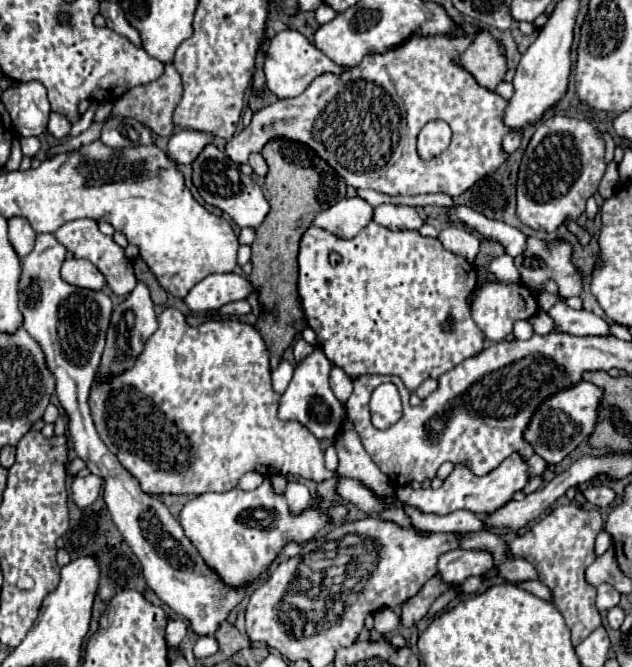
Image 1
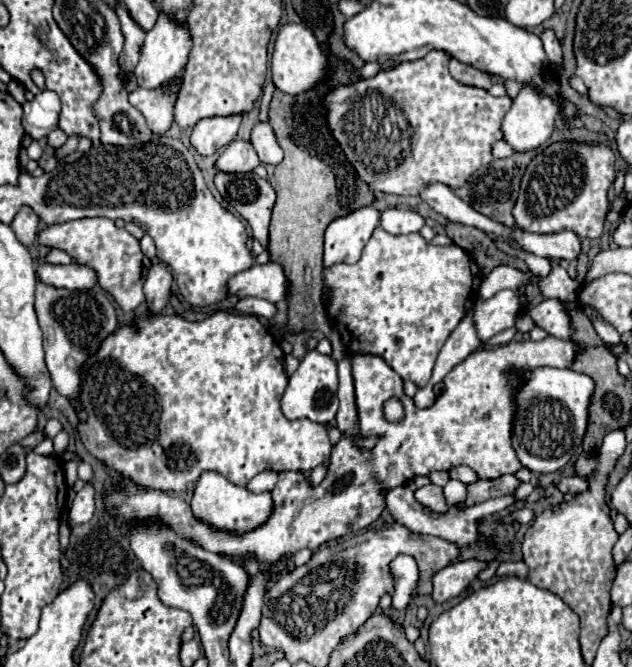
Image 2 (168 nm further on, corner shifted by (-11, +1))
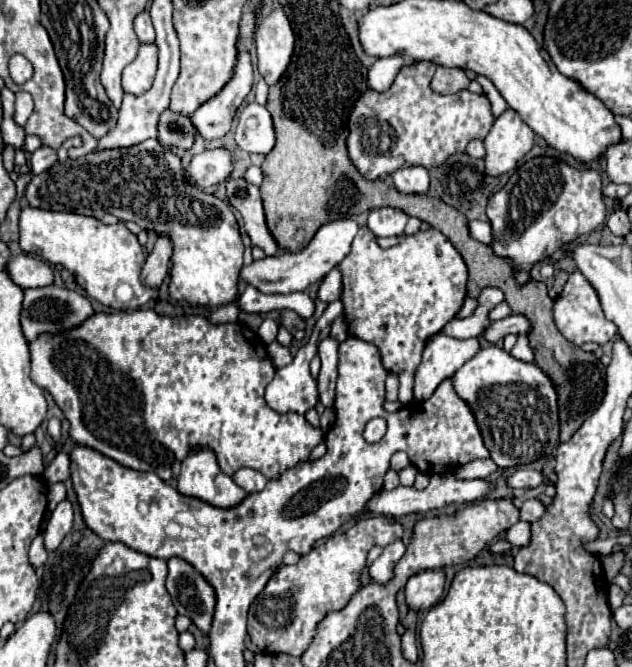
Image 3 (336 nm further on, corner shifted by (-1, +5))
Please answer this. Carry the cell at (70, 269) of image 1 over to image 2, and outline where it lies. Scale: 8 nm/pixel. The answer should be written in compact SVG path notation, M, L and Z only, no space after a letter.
M76 261L70 265L52 265L38 263L36 265L38 281L44 285L52 285L56 289L90 289L96 285L96 273L90 267L84 267Z

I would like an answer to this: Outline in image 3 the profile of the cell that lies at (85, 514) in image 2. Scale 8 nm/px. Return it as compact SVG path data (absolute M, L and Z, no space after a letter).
M64 499L58 503L58 507L54 509L54 513L50 515L48 523L46 523L46 531L44 531L44 545L48 551L54 551L62 537L72 529L72 521L74 521L74 511L72 511L72 501Z

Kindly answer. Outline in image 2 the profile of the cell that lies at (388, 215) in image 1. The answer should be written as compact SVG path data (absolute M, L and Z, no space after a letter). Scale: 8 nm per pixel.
M386 209L380 215L380 227L392 235L408 235L408 233L418 233L424 225L424 219L410 209Z

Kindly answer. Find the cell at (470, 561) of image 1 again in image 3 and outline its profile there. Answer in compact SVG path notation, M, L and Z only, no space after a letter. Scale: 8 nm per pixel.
M426 569L412 575L404 587L408 607L416 611L434 607L444 593L444 581L446 575L440 569Z

